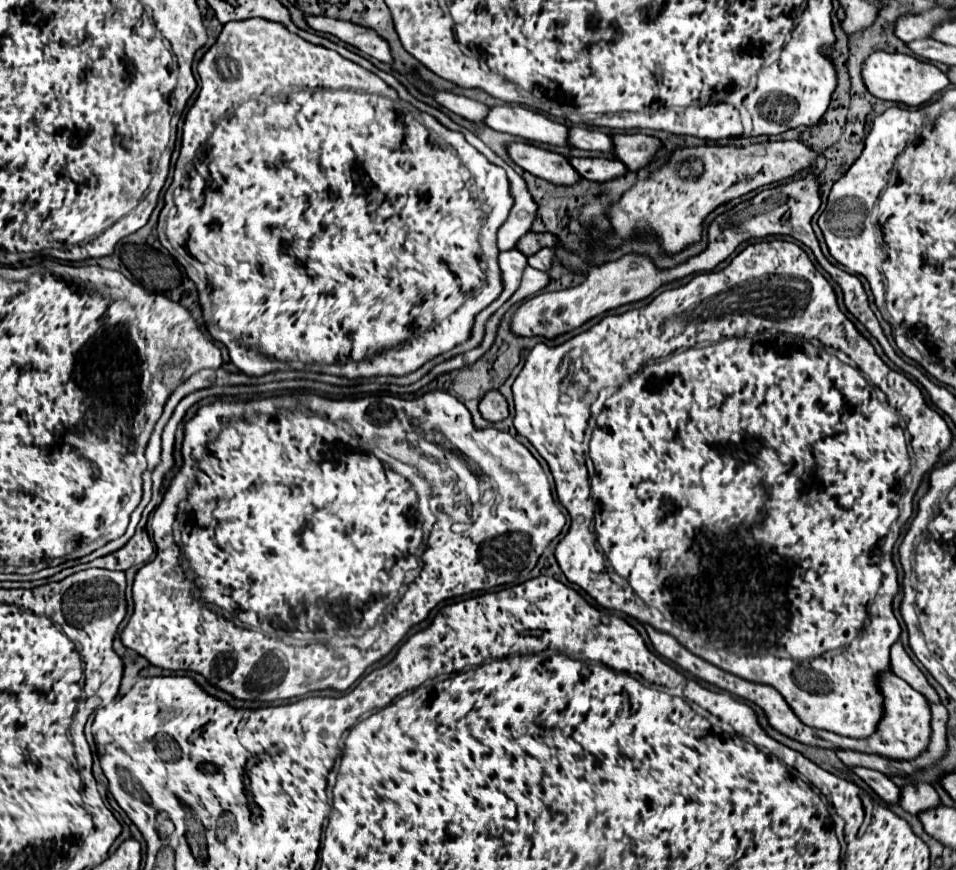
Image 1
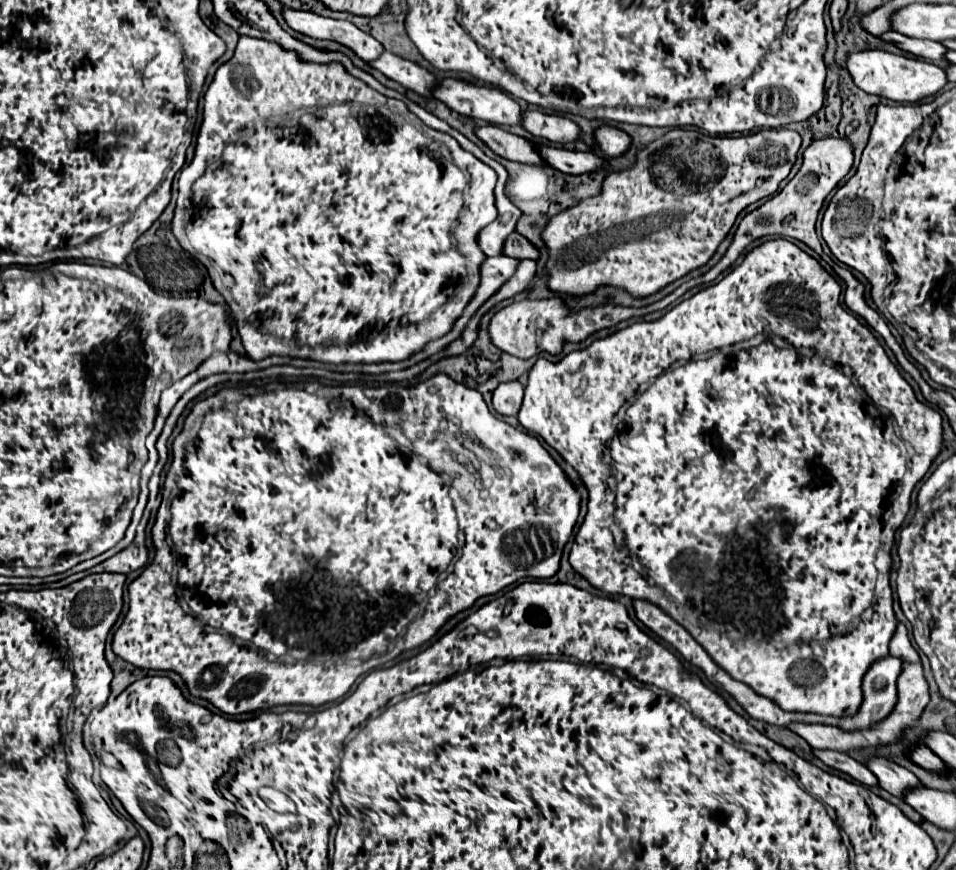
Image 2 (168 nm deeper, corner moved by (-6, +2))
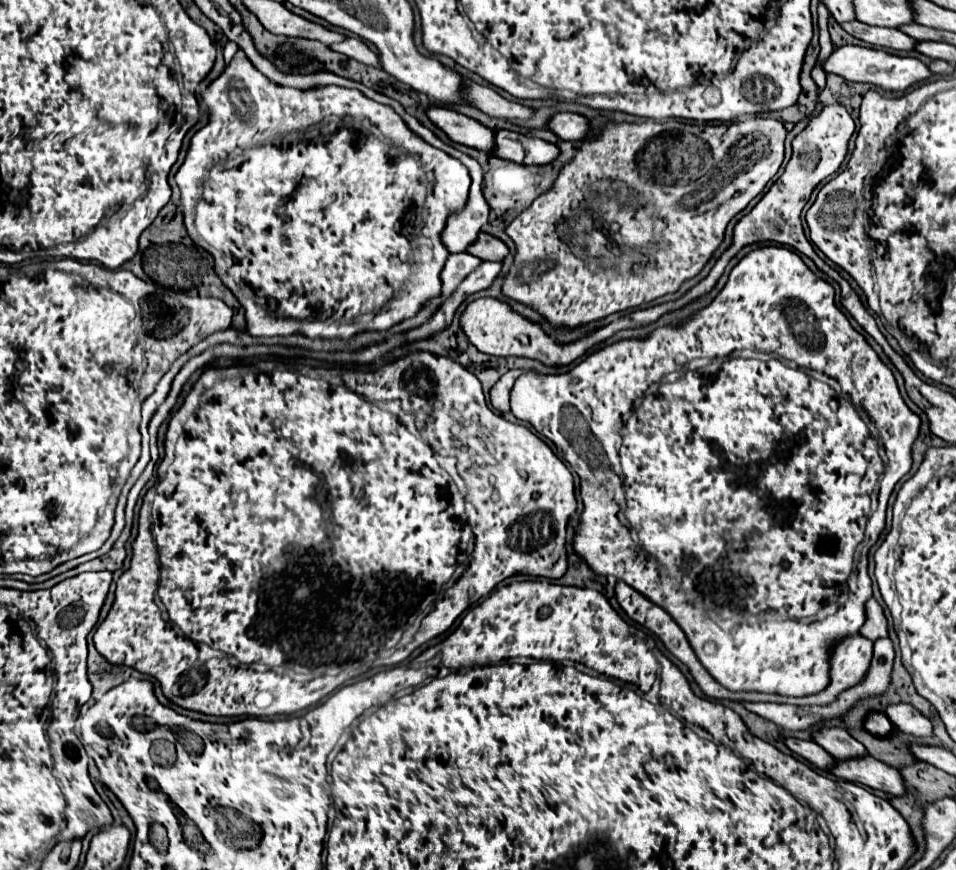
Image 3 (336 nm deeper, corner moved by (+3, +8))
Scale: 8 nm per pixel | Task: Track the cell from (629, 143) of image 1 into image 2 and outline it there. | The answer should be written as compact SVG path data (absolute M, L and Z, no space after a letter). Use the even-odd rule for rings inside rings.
M601 126L595 132L595 138L597 138L599 148L603 150L603 154L609 156L609 158L623 156L631 146L631 136L625 134L623 130L615 128L615 126Z

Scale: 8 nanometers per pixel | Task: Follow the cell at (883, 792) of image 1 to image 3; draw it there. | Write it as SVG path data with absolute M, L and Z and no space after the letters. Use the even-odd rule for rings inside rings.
M784 738L784 744L798 756L802 756L804 760L808 760L810 764L826 770L828 764L834 764L834 758L816 742L812 740L800 740L800 738Z

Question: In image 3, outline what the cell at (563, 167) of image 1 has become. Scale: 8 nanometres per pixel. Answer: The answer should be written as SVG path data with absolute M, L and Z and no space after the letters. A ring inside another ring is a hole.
M430 106L426 116L448 136L450 142L490 152L490 136L494 136L494 130L444 106Z

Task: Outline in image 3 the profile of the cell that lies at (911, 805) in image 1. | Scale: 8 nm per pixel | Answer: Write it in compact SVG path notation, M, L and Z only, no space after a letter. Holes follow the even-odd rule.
M844 728L814 730L812 740L834 758L842 756L842 760L846 760L846 756L862 756L862 752L866 752L866 748L856 738L852 738Z

